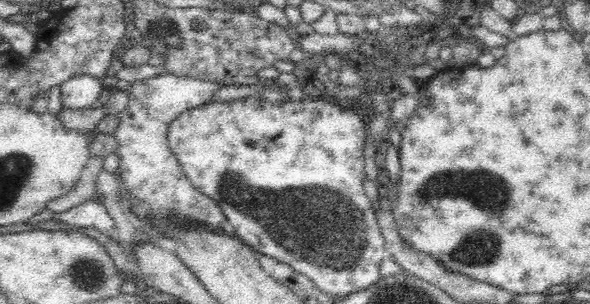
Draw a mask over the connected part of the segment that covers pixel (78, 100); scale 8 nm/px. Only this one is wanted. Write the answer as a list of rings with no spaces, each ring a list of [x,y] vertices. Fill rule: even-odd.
[[[87,75],[74,77],[60,87],[61,107],[67,110],[93,107],[99,101],[103,88],[97,78]]]

